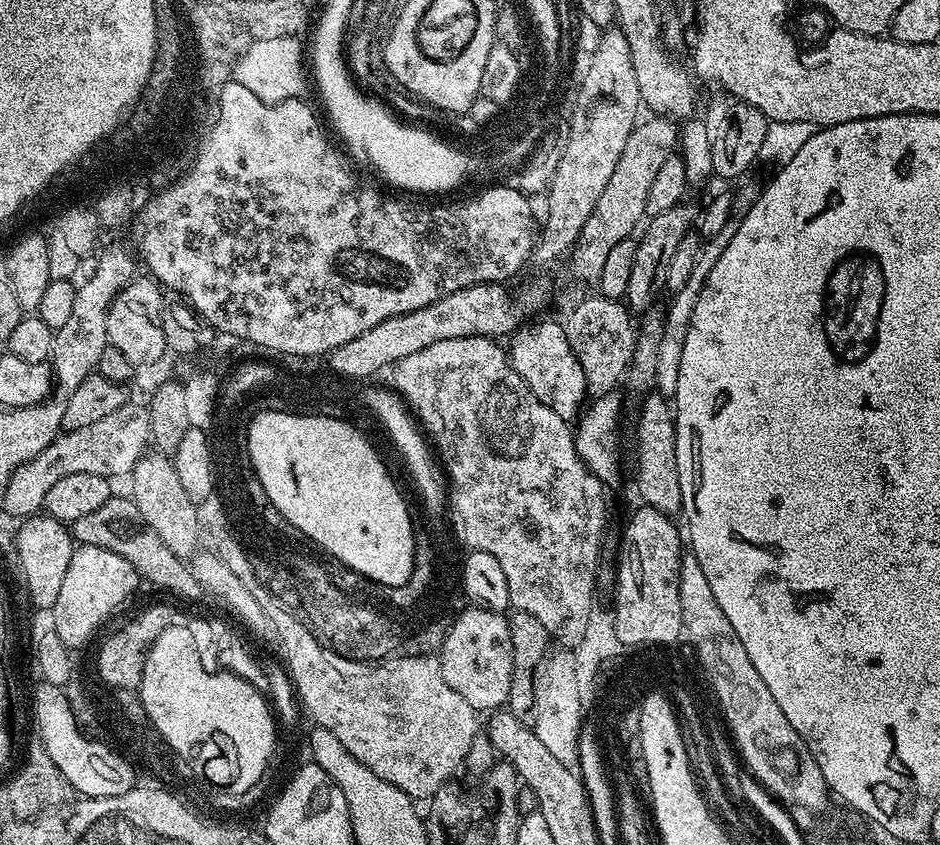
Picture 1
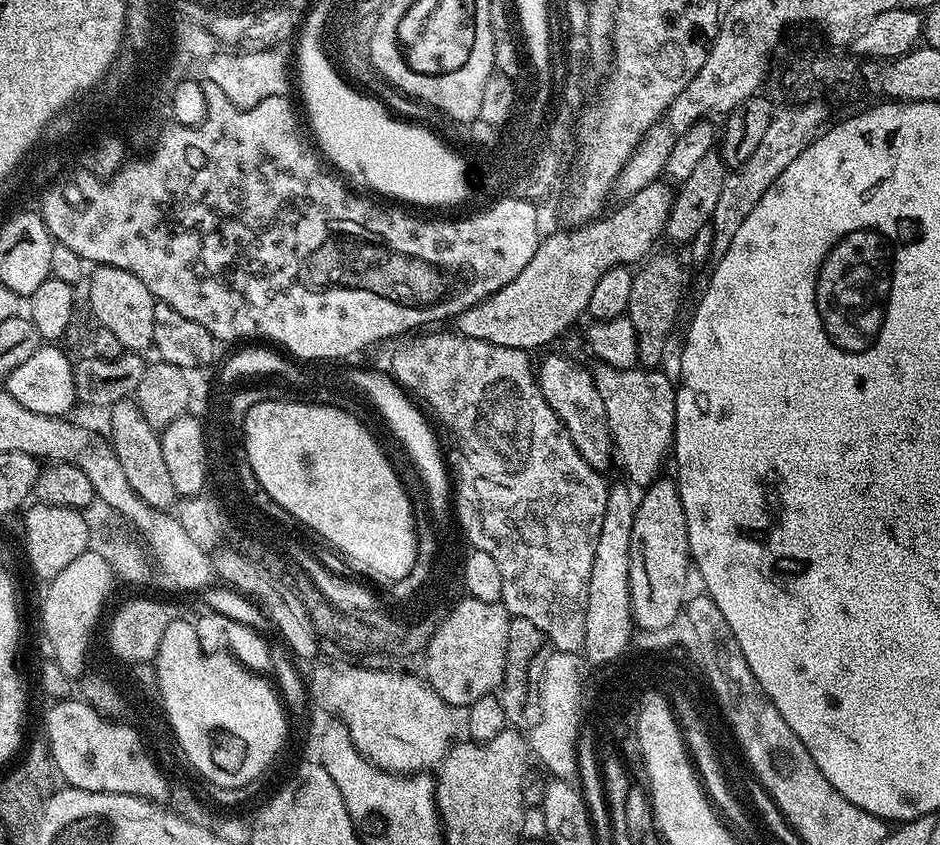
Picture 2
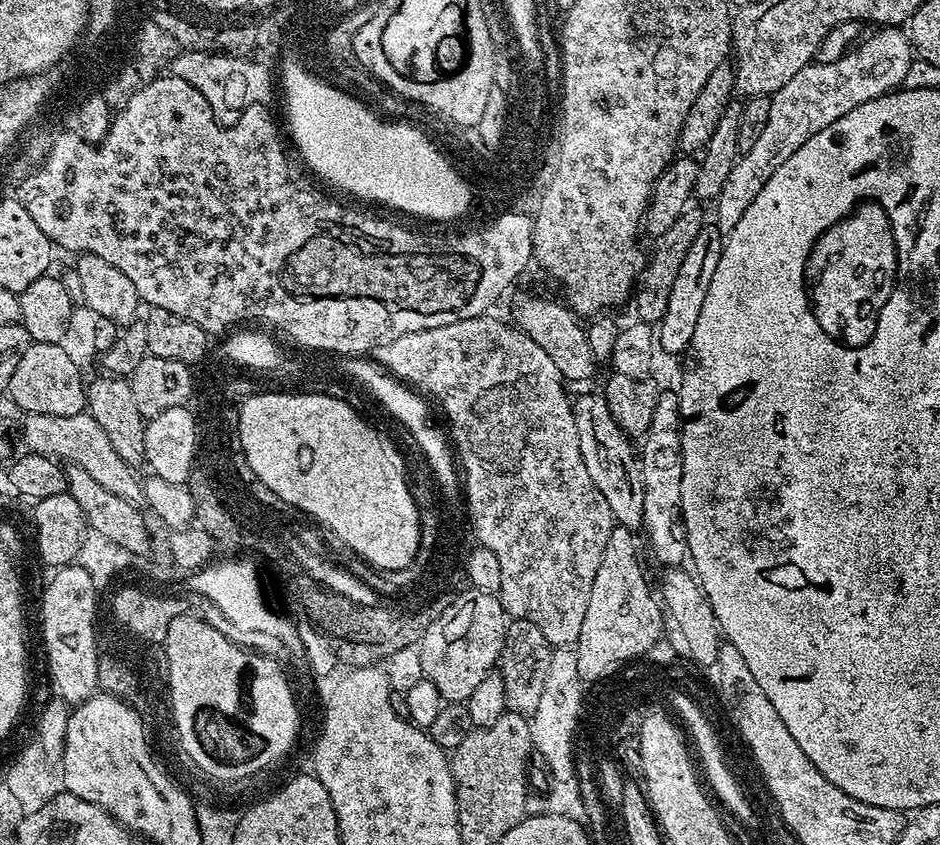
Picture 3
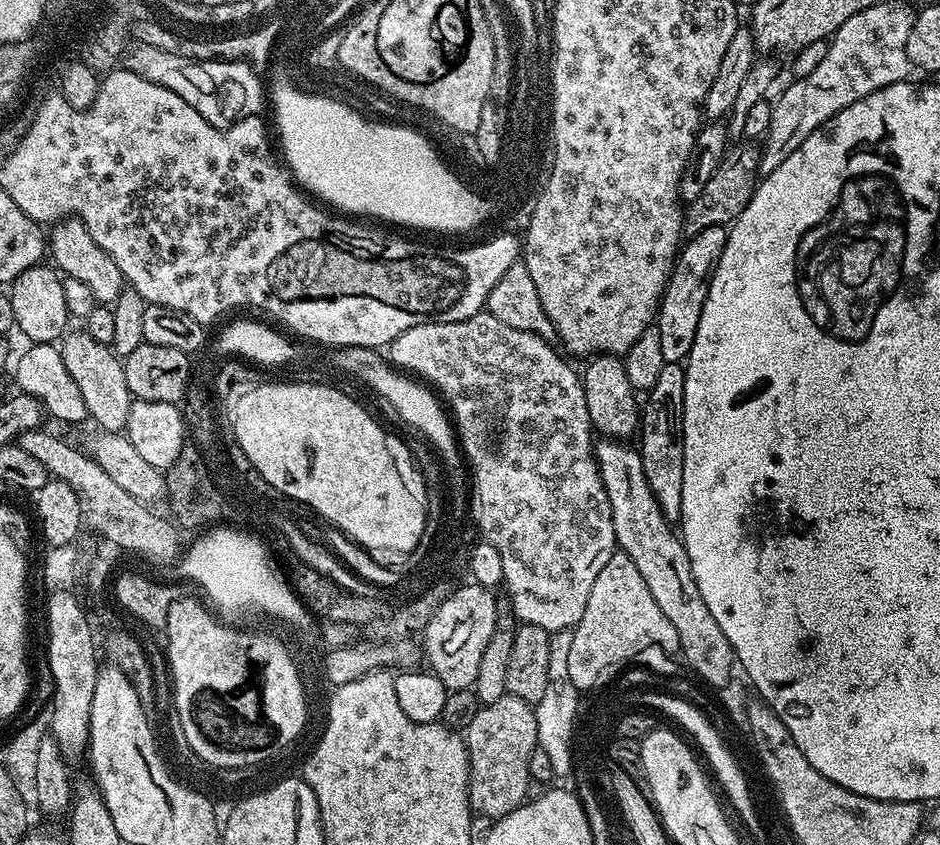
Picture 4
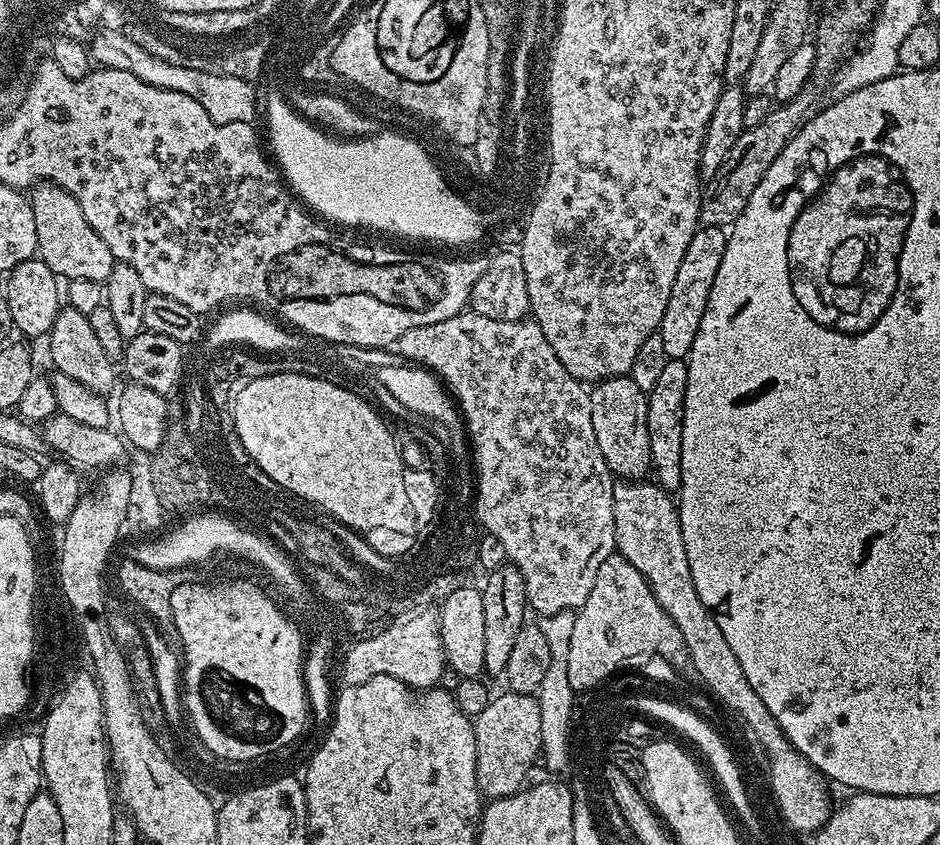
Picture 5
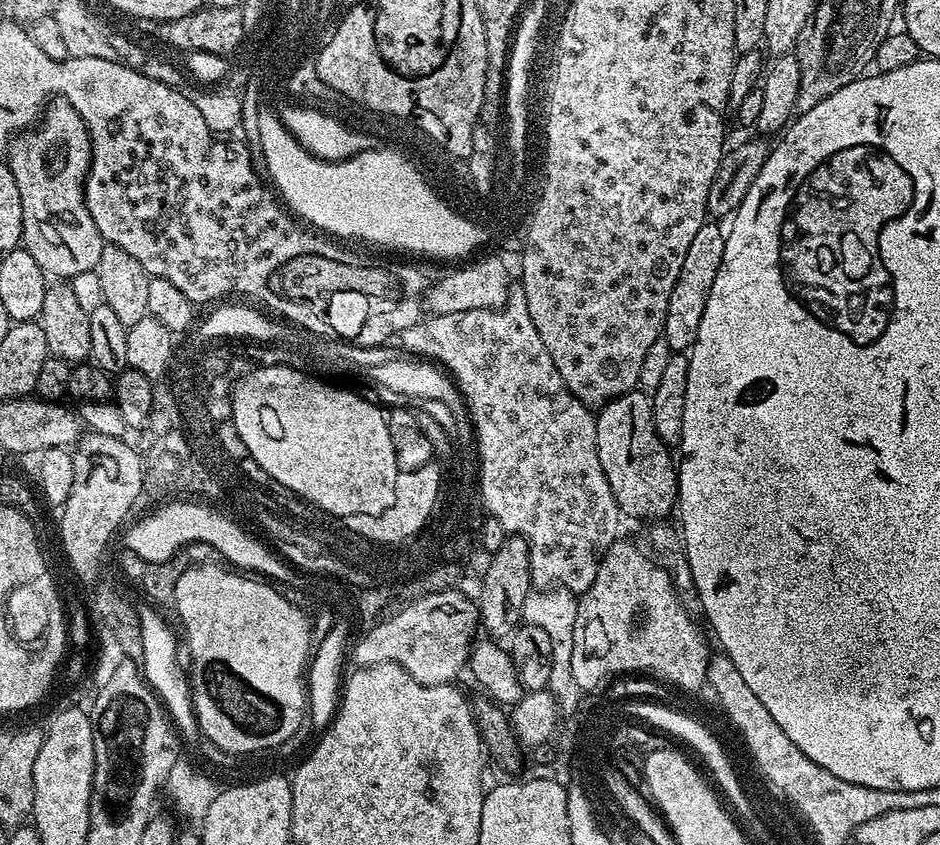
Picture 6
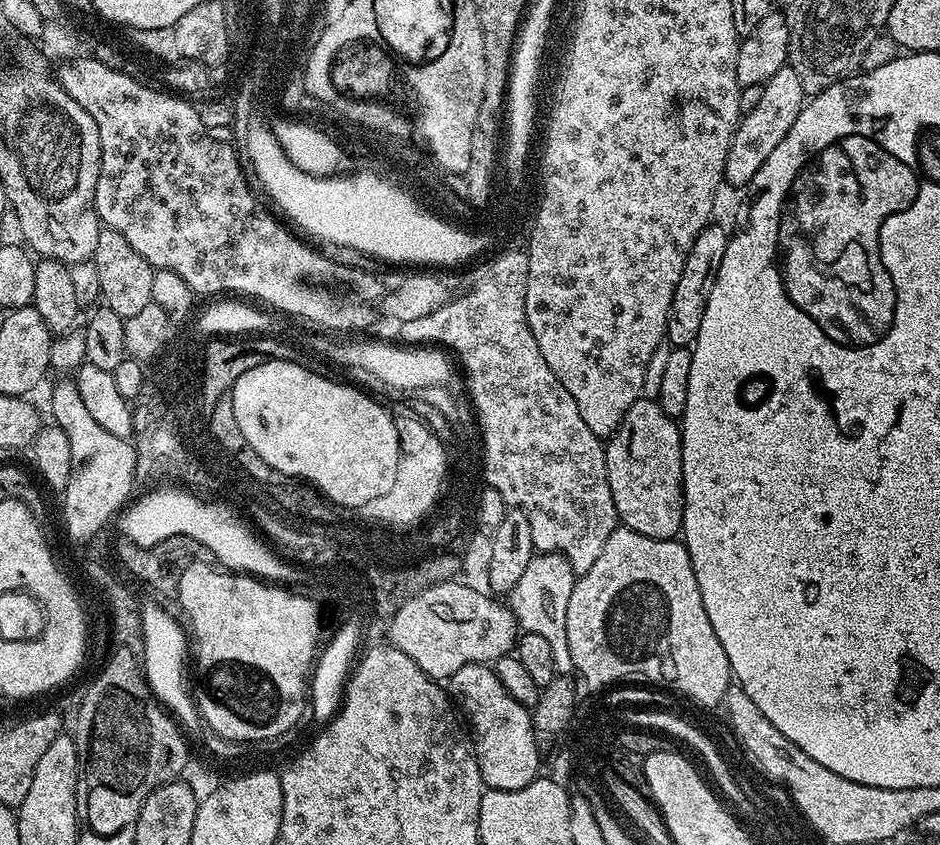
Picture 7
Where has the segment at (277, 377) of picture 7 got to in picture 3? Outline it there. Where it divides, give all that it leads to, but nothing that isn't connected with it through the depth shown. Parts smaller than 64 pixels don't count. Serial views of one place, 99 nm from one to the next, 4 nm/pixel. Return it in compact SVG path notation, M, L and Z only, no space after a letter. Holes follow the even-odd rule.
M302 391L260 392L239 401L244 409L244 449L246 459L252 460L252 469L262 477L262 482L269 484L270 490L278 493L278 498L312 516L317 525L325 524L328 532L342 538L372 568L391 573L408 567L419 548L419 510L406 490L397 461L395 464L388 457L375 430L344 399Z

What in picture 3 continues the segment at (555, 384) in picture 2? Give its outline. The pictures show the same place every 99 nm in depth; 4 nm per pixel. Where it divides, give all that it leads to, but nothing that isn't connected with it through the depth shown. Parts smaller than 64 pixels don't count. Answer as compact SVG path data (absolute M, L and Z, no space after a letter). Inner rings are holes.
M602 394L580 396L572 400L574 426L578 426L578 450L582 450L582 462L586 462L586 471L594 486L602 490L602 498L610 505L613 521L621 528L639 529L644 523L642 510L642 470L637 449L633 441L614 422L610 406Z

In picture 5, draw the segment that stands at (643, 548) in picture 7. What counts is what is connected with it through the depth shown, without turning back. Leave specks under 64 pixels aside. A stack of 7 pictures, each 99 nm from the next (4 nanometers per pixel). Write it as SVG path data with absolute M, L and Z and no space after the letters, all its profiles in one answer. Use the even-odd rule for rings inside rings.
M613 554L606 558L606 562L602 562L598 578L594 578L594 590L590 590L590 598L586 598L584 605L576 612L566 668L606 668L606 672L611 672L612 668L617 668L616 664L628 661L628 656L635 656L636 653L642 656L658 654L675 666L682 665L686 660L682 634L678 634L678 626L674 626L666 610L658 606L646 578L642 578L642 574L638 574L630 562L623 560L619 554Z

